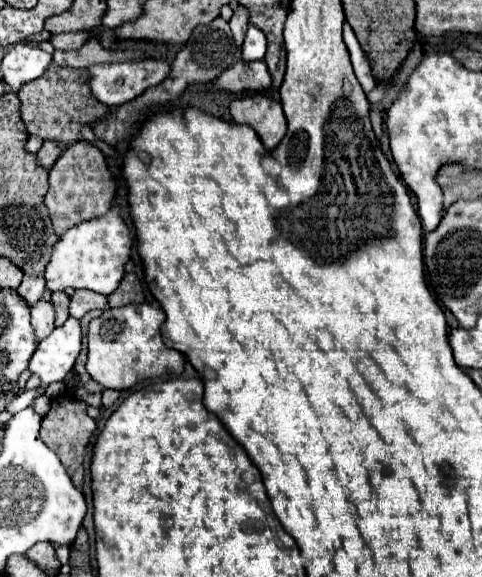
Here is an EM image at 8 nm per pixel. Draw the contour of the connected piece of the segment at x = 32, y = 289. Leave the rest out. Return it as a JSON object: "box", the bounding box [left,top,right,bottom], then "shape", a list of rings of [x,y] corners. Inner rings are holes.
{"box":[18,274,46,306],"shape":[[[26,274],[24,280],[22,280],[22,284],[20,284],[20,288],[18,288],[18,294],[32,306],[32,304],[36,304],[36,302],[42,298],[44,288],[46,288],[44,276],[36,276],[36,278],[32,278],[32,276]]]}

